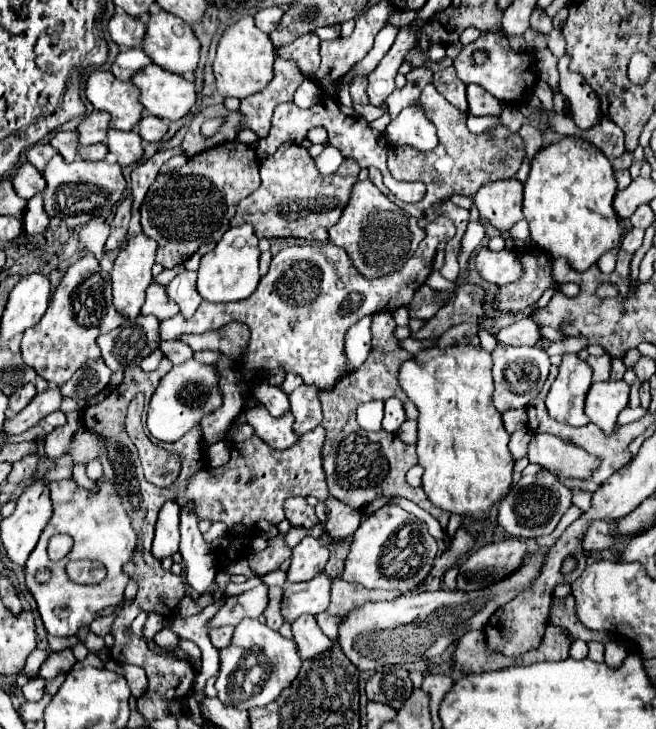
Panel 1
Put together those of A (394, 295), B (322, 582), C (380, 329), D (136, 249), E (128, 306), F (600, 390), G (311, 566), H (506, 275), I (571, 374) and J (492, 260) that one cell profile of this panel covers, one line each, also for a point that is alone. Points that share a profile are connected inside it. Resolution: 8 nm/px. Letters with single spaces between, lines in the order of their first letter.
A
B
C
D E
F
G
H J
I

